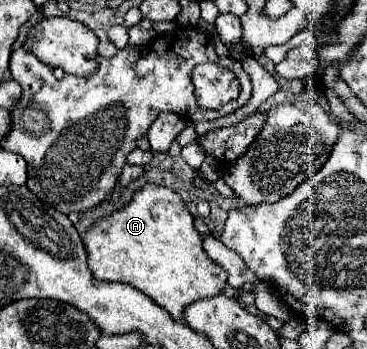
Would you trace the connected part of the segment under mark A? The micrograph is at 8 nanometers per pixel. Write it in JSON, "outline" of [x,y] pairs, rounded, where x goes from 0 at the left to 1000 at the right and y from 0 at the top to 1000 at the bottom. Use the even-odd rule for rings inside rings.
{"outline":[[[398,524],[360,559],[349,587],[322,605],[305,605],[300,616],[240,650],[229,673],[240,765],[251,788],[278,805],[327,805],[371,822],[436,880],[447,880],[474,914],[490,914],[507,874],[572,845],[594,845],[621,799],[621,782],[550,719],[550,679],[529,656],[523,633],[529,622],[485,553],[458,536]]]}

